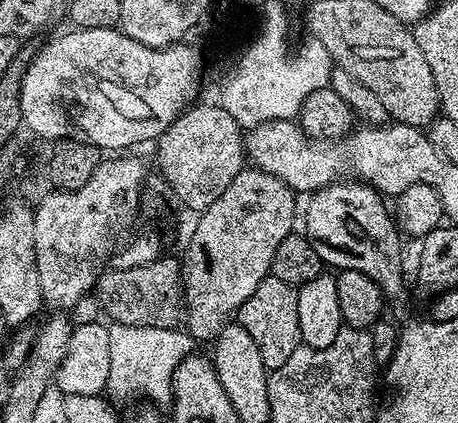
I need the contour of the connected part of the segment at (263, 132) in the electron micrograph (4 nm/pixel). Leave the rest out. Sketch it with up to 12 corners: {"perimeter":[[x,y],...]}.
{"perimeter":[[296,122],[244,136],[248,162],[294,192],[328,187],[337,145],[314,145]]}

